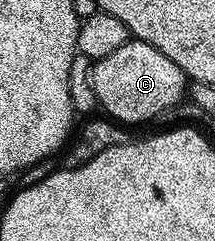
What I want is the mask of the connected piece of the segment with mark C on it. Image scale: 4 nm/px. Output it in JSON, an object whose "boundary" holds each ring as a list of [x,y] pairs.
{"boundary":[[[135,38],[119,45],[115,53],[96,60],[91,67],[91,81],[98,108],[108,118],[122,125],[156,120],[161,113],[182,102],[187,95],[187,80],[179,65],[175,65],[171,57],[163,57],[159,49]]]}

